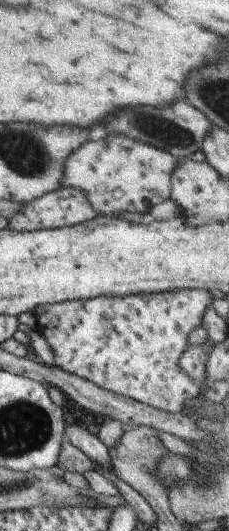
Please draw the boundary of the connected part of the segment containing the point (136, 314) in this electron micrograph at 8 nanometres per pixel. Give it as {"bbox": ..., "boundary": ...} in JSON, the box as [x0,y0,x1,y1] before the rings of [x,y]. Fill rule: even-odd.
{"bbox":[31,290,213,412],"boundary":[[[175,290],[169,294],[153,296],[125,296],[125,298],[93,298],[63,304],[43,304],[31,313],[35,318],[35,330],[45,338],[51,354],[52,366],[57,366],[69,374],[89,380],[91,384],[121,394],[135,402],[148,404],[165,412],[179,412],[186,401],[198,396],[198,387],[186,374],[179,372],[177,362],[186,349],[187,334],[198,327],[202,314],[213,302],[208,290]]]}

